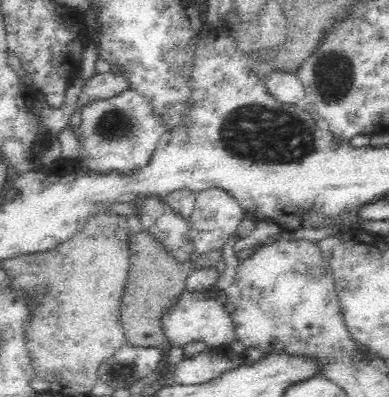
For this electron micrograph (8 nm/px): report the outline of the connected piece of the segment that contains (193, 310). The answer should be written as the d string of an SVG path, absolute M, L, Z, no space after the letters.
M184 291L178 302L172 314L165 319L166 337L170 338L175 346L182 347L191 341L200 340L207 346L218 347L230 345L237 340L236 324L221 299L204 299L201 292L193 295Z

